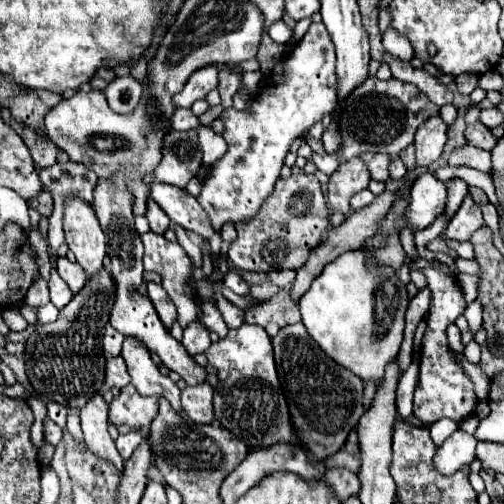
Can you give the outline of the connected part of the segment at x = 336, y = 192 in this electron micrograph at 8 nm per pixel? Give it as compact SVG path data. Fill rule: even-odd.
M360 157L342 161L340 167L330 175L330 183L328 183L328 203L332 211L348 217L350 197L366 189L368 183L370 183L370 173Z

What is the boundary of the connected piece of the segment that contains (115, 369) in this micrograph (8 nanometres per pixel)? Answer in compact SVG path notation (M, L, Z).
M110 357L106 361L106 385L122 389L128 383L130 383L130 375L126 371L126 363L122 361L122 357Z

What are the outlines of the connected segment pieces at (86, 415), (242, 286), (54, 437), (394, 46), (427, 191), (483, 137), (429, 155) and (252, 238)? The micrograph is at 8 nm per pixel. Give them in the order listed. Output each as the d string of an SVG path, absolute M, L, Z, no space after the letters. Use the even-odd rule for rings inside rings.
M94 395L82 409L80 409L80 421L84 431L84 441L90 447L92 453L98 457L104 457L116 465L118 471L122 471L124 459L116 451L114 441L108 435L108 407L102 399L102 395Z
M228 271L228 273L224 275L224 285L226 285L230 291L238 293L238 295L248 295L248 293L250 293L248 283L246 283L236 271Z
M48 417L44 419L42 427L44 427L44 441L46 441L48 445L58 445L60 439L62 439L62 429L60 429L54 421L50 421Z
M388 29L388 39L386 39L386 51L390 51L394 57L402 61L410 61L414 57L414 51L408 43L408 39L400 37L394 29Z
M426 171L416 177L410 189L410 207L406 215L398 221L398 229L412 225L416 231L426 229L432 221L444 213L448 189L446 183L440 181L434 171Z
M474 123L466 127L466 143L474 145L474 147L482 147L486 151L490 151L496 145L496 137L492 135L490 129L486 129L482 123Z
M430 117L416 131L416 163L420 167L430 167L430 163L438 161L446 143L446 123L440 117Z
M298 173L288 179L278 179L274 193L264 201L256 217L236 227L238 237L228 249L228 259L242 271L284 271L298 269L306 263L310 251L322 241L328 229L328 209L320 181L314 175Z

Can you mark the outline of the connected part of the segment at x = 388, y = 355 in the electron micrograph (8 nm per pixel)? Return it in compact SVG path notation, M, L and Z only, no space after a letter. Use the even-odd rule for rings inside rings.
M350 251L326 265L318 281L314 281L314 285L304 293L300 313L310 337L330 359L344 369L350 369L364 383L372 381L374 385L380 385L386 367L400 351L408 295L406 285L398 281L394 271L366 271L364 259L362 251ZM384 281L390 281L396 287L394 295L388 295L382 289Z

